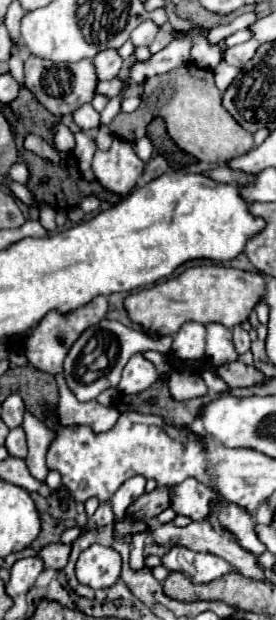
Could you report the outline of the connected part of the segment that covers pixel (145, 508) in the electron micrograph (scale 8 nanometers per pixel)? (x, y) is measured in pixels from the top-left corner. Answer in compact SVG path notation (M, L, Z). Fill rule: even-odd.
M155 488L149 494L143 494L131 508L129 514L133 518L141 518L141 520L151 520L157 518L163 510L171 508L171 488Z

